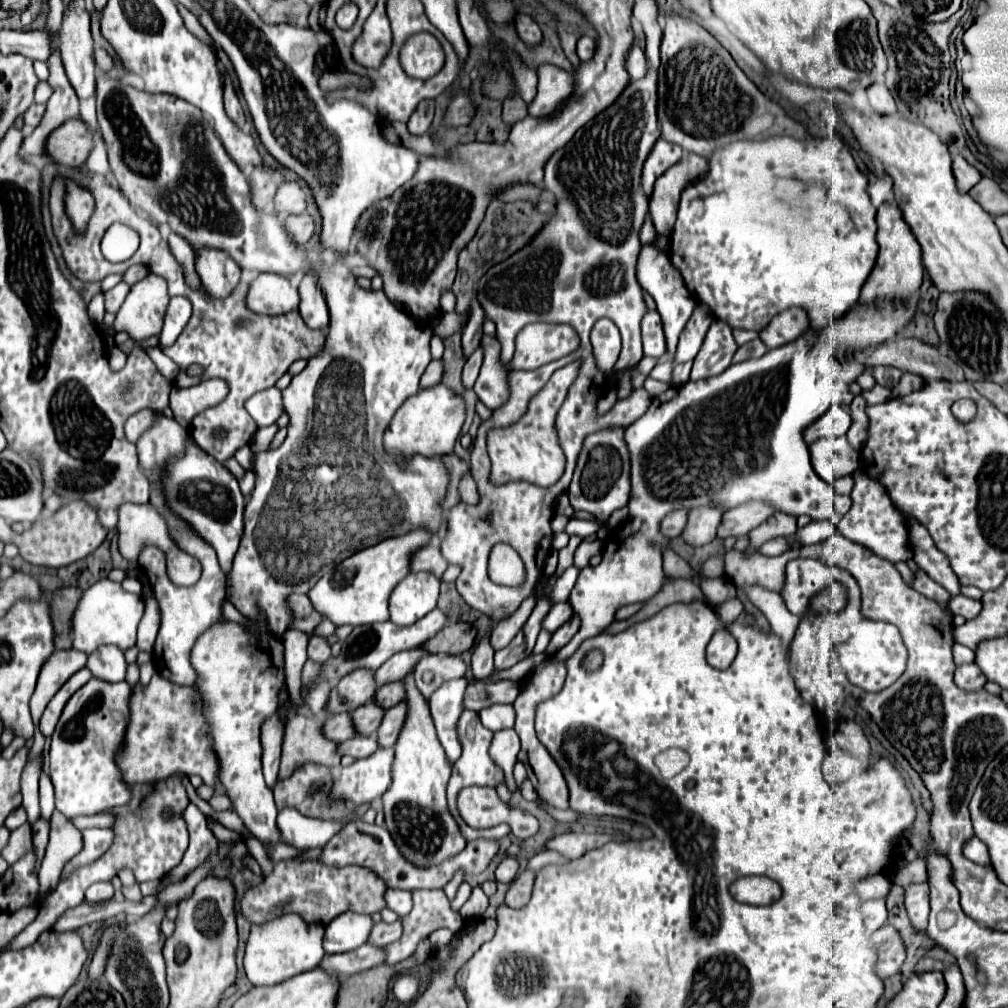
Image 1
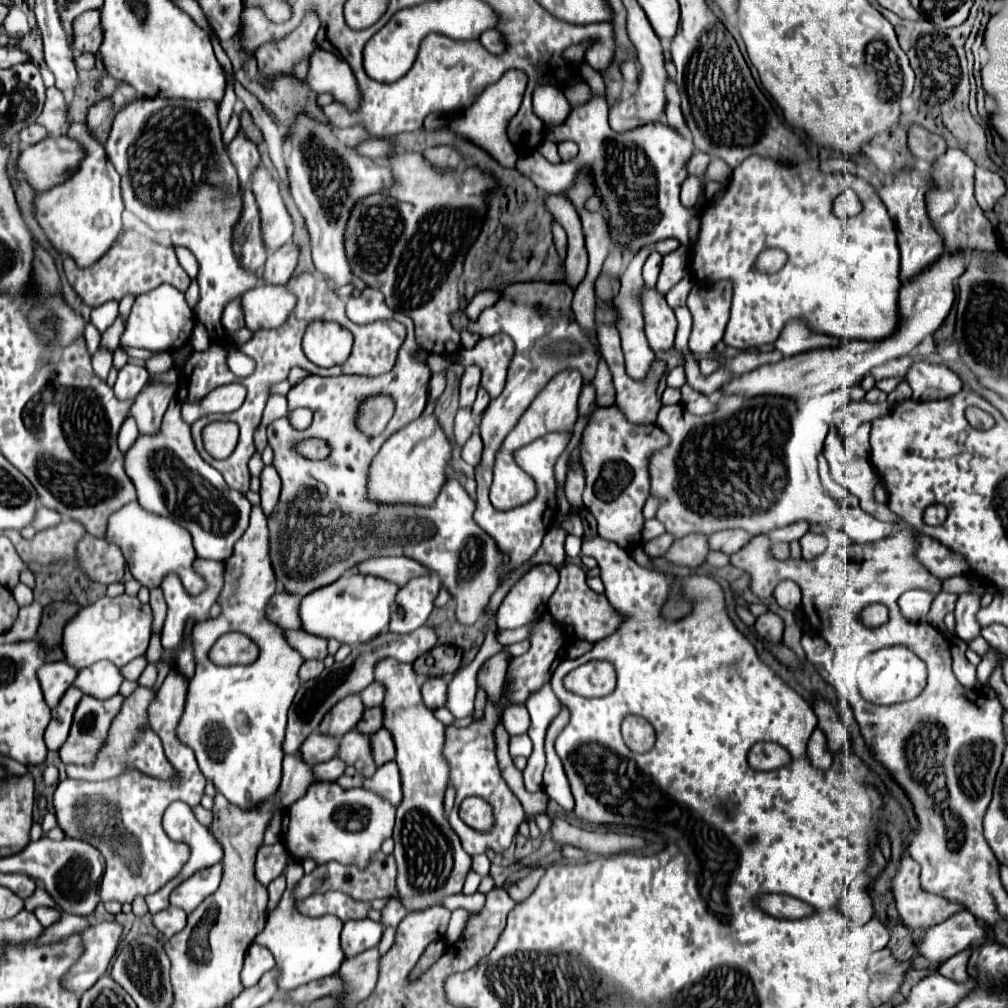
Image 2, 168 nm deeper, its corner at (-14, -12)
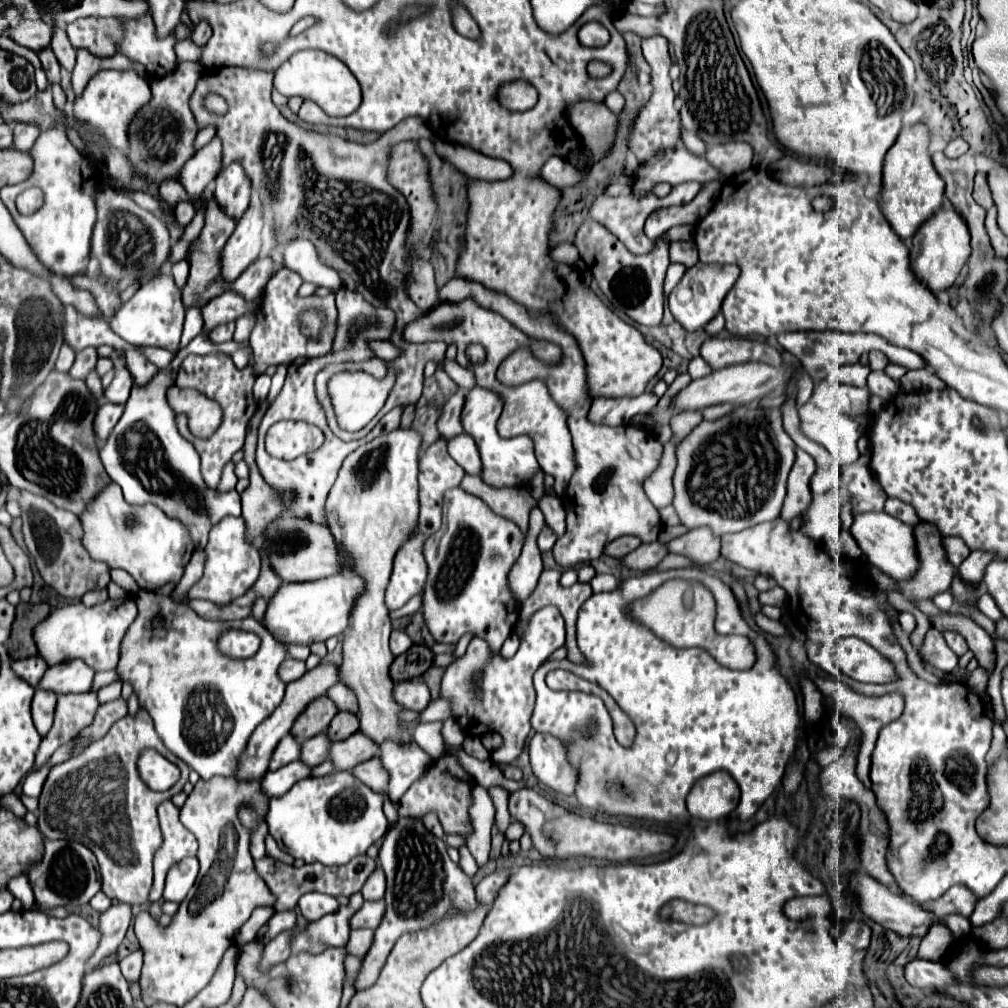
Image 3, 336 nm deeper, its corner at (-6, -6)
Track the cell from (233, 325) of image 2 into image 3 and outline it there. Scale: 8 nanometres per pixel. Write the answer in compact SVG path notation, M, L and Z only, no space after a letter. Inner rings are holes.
M230 322L230 324L224 324L224 326L216 326L216 328L208 334L208 338L210 338L212 342L230 342L230 340L232 340L232 334L234 334L234 324Z

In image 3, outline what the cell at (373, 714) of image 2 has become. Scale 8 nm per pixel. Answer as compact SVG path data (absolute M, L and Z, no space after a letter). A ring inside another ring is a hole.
M338 712L338 716L334 716L334 720L330 722L328 734L330 734L330 740L336 742L336 740L346 740L350 734L358 730L360 730L360 718L356 714Z

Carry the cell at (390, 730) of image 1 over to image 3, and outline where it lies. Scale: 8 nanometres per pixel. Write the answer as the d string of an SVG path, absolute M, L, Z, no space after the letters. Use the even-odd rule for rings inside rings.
M354 732L350 738L332 744L330 760L336 770L350 770L374 756L378 756L380 746L374 744L364 732Z

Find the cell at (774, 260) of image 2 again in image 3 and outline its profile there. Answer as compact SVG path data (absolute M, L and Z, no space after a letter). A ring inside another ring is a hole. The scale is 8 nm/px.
M698 262L696 266L688 268L684 278L678 282L678 286L672 290L672 294L668 298L670 312L674 314L676 322L686 332L702 330L720 312L722 300L728 294L728 290L734 286L738 276L740 276L740 268L736 264L734 266L706 266L706 264Z

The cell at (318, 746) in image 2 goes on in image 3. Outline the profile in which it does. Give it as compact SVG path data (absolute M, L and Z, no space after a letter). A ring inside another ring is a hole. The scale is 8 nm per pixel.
M290 734L282 738L282 744L278 744L278 748L274 750L274 756L270 760L270 770L278 770L280 766L286 766L288 762L300 760L300 752L302 752L302 744Z

